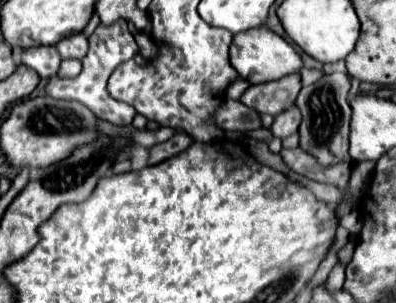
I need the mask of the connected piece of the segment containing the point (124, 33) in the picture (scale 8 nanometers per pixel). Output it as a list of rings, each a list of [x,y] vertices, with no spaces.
[[[117,20],[111,26],[99,24],[95,28],[93,36],[89,36],[89,52],[83,58],[81,74],[75,78],[59,78],[59,76],[51,78],[47,84],[47,94],[53,98],[59,98],[59,100],[77,100],[77,102],[85,104],[89,110],[93,110],[97,114],[97,118],[107,120],[117,126],[127,126],[135,118],[135,110],[129,104],[117,102],[115,98],[109,96],[107,80],[121,62],[131,60],[135,54],[137,54],[137,44],[135,44],[135,38],[129,32],[125,20]]]

